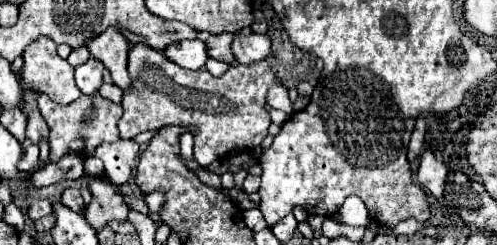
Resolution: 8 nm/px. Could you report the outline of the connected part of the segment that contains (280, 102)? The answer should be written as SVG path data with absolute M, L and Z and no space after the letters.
M275 81L268 90L267 103L271 105L273 109L281 109L281 111L285 111L287 115L293 115L293 105L291 105L291 101L289 101L287 89L285 89L283 83L279 83L279 81Z

